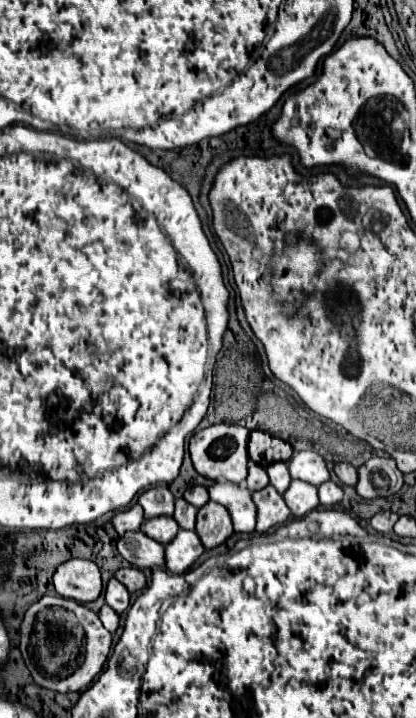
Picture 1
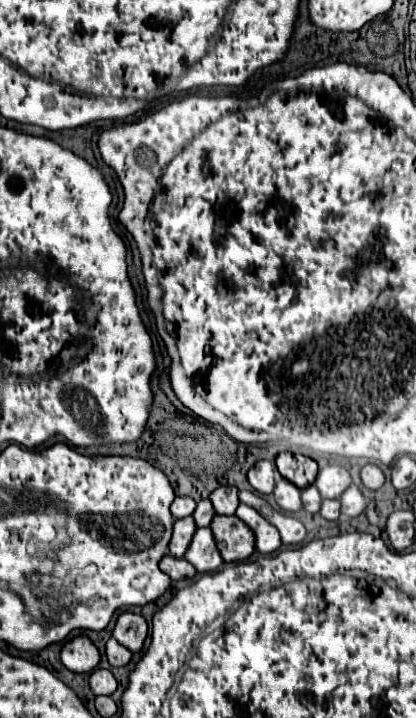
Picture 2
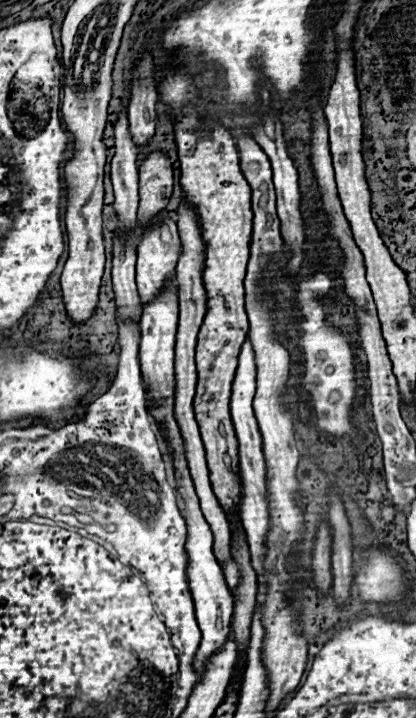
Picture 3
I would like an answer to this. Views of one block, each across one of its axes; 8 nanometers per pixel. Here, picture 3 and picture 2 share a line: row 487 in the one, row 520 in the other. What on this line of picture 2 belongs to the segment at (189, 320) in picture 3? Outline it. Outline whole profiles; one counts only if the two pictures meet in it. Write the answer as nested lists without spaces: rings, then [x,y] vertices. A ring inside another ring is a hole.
[[[200,500],[192,516],[194,516],[194,520],[196,520],[196,526],[210,526],[214,514],[216,514],[216,512],[214,512],[210,500]]]

